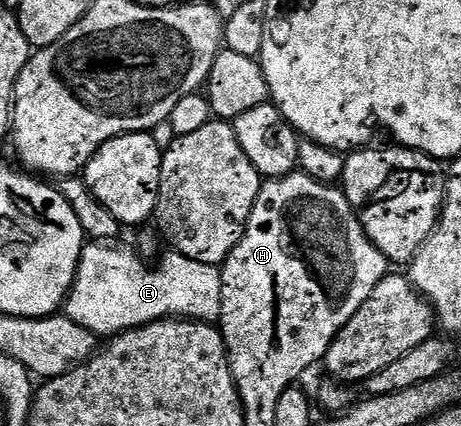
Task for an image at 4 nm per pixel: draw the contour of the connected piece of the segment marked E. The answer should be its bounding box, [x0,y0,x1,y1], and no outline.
[65,244,223,339]

